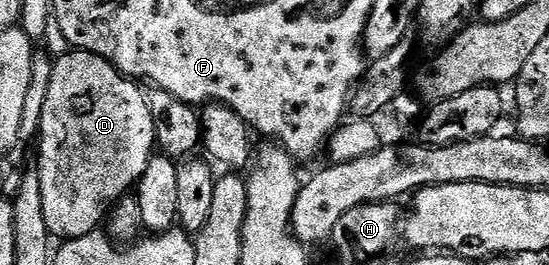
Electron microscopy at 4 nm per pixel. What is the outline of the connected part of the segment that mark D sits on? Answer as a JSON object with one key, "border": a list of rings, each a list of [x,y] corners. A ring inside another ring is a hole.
{"border":[[[93,53],[89,57],[76,57],[76,65],[64,65],[63,70],[66,69],[84,71],[84,77],[68,77],[68,81],[84,81],[84,89],[76,85],[76,93],[72,93],[76,101],[72,101],[72,105],[68,105],[68,89],[64,89],[56,113],[52,113],[52,97],[46,95],[48,113],[42,113],[38,134],[42,212],[49,233],[56,239],[84,237],[87,233],[97,232],[109,210],[140,180],[157,148],[155,119],[151,117],[146,96],[142,91],[140,93],[141,86],[135,80],[125,77],[115,65]]]}

